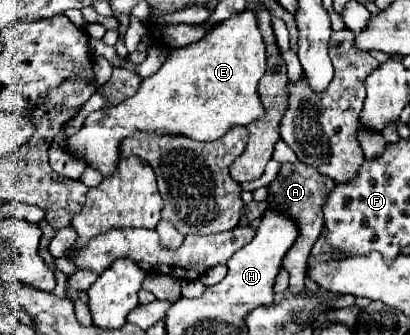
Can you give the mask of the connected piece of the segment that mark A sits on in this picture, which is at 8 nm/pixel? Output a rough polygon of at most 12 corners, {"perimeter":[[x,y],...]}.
{"perimeter":[[305,163],[281,165],[269,209],[289,213],[299,239],[283,259],[289,291],[307,293],[305,271],[323,231],[333,181]]}

